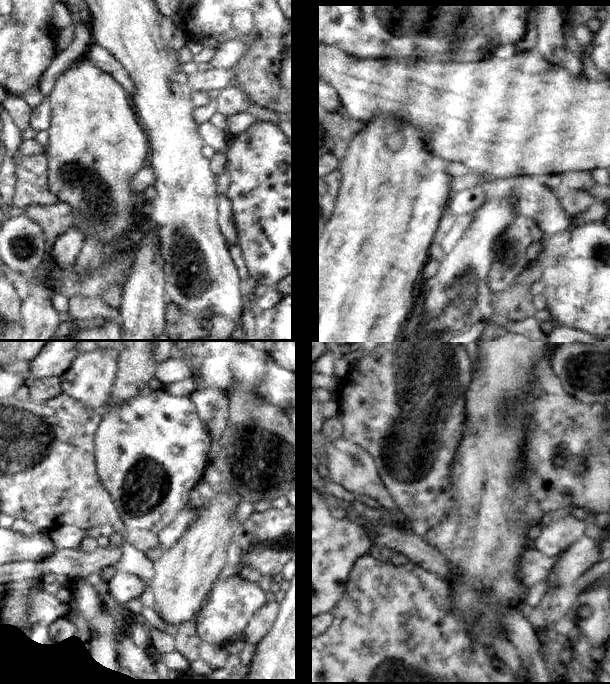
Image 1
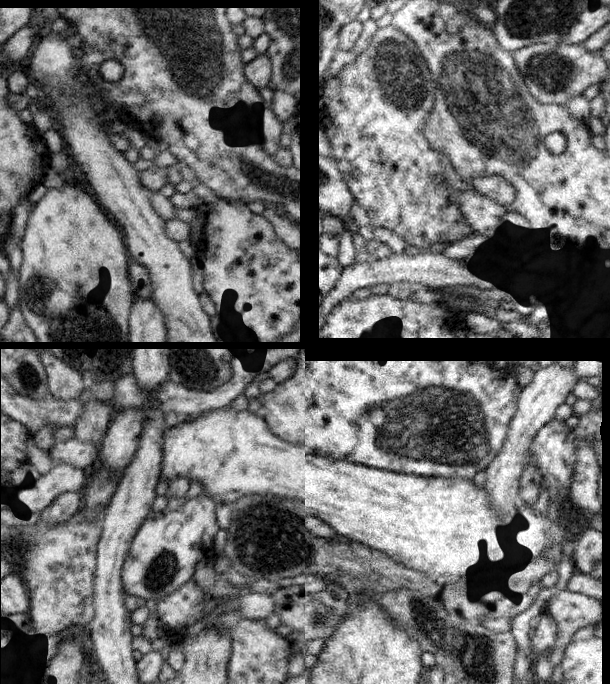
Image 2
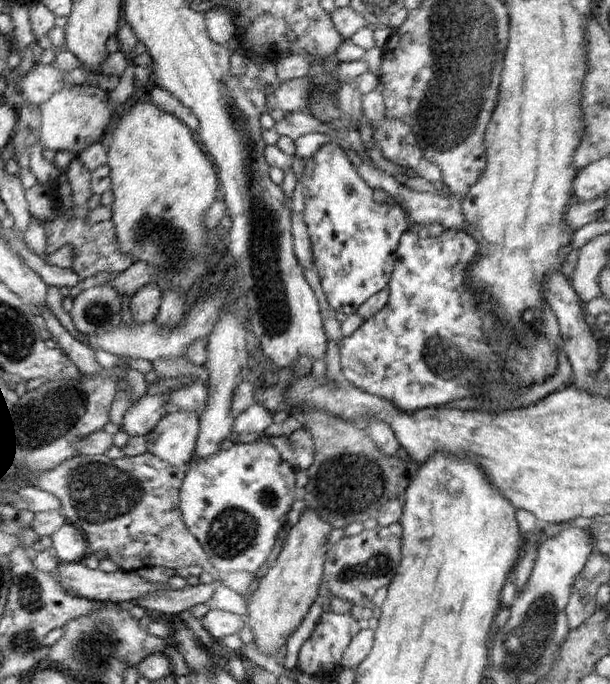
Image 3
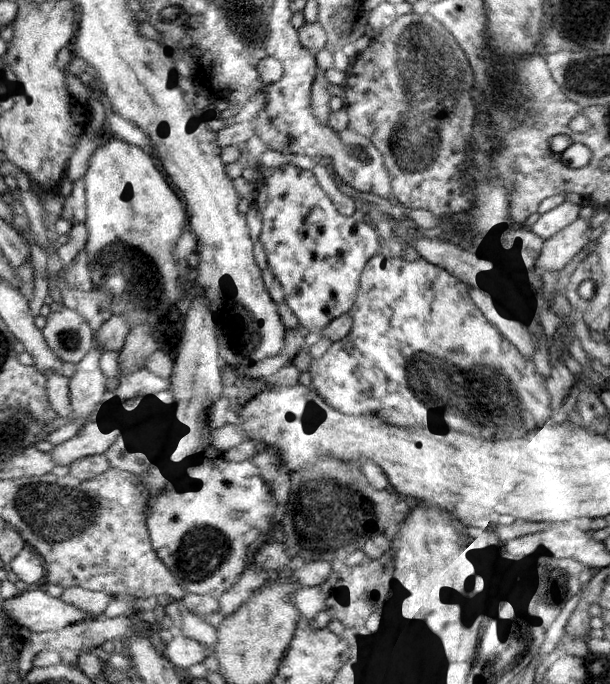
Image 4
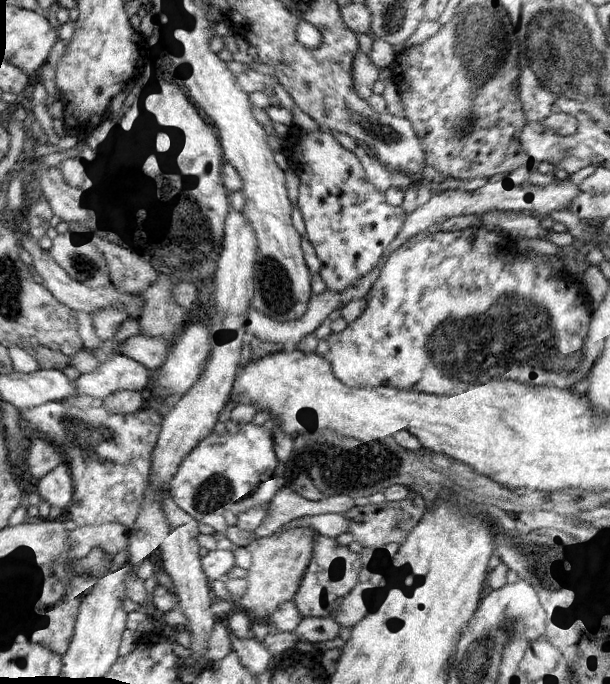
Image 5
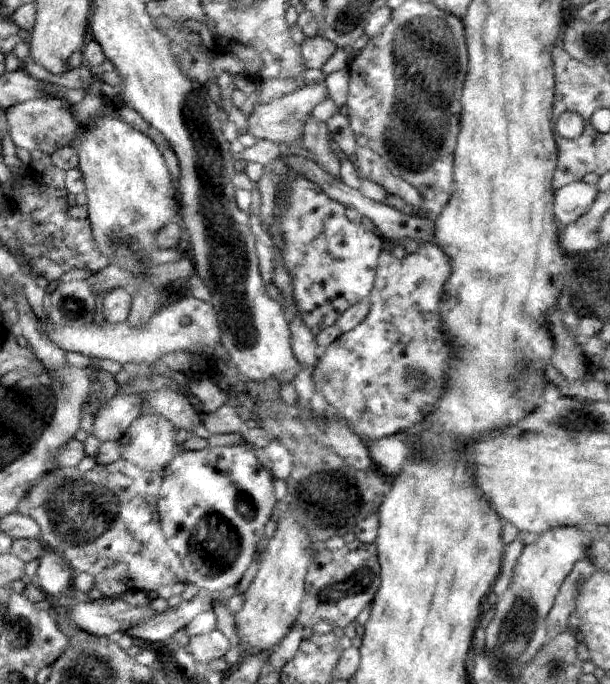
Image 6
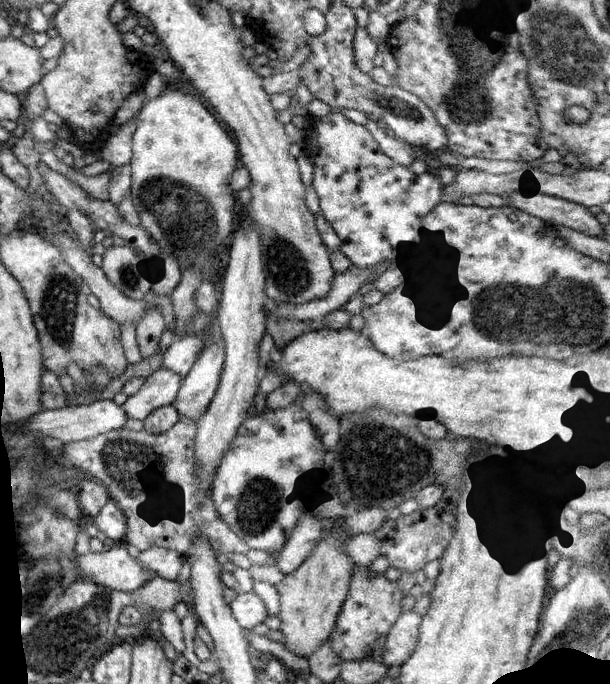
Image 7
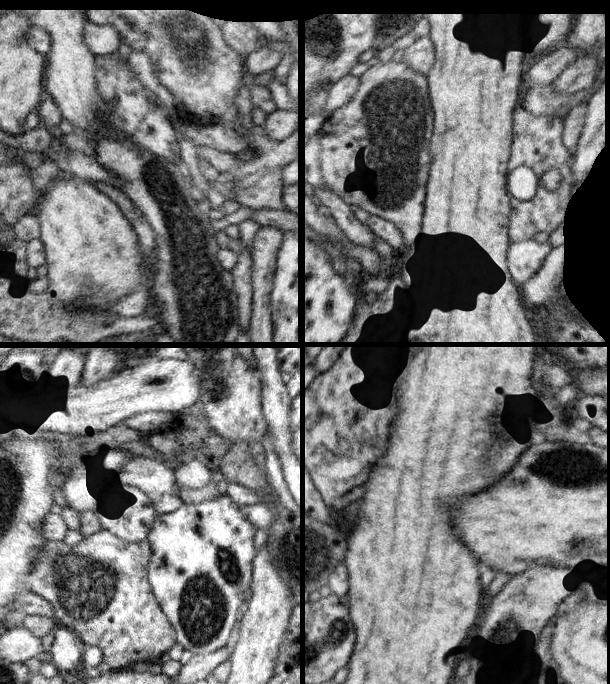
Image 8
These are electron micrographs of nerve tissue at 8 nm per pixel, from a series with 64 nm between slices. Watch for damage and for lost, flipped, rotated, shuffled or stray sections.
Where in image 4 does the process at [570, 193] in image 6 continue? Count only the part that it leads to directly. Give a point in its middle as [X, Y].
[550, 223]

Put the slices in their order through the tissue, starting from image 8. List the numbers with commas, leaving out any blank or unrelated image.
8, 6, 3, 1, 4, 7, 5, 2

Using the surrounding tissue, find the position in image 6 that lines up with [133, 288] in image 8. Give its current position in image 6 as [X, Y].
[163, 219]

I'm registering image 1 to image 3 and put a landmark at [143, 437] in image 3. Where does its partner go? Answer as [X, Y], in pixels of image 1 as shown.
[58, 377]

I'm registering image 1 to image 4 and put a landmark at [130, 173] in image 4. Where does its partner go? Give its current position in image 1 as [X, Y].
[99, 100]

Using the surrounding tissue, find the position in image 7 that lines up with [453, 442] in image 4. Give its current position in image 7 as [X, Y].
[516, 369]

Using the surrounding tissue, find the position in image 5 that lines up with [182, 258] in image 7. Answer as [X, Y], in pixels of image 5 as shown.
[159, 255]

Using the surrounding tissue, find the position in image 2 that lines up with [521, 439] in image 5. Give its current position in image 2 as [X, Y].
[434, 523]

